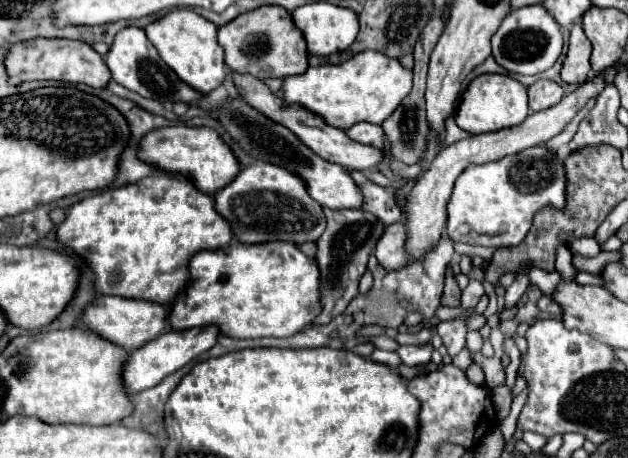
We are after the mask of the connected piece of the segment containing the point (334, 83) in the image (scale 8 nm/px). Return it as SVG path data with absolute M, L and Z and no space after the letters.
M361 51L357 55L353 55L349 61L341 63L341 65L321 65L321 67L309 67L305 73L301 75L293 75L287 77L283 83L283 101L287 105L291 103L299 103L305 109L321 115L329 125L339 127L339 129L349 129L355 123L361 121L369 121L375 125L381 125L397 107L399 103L411 93L413 89L413 69L407 69L401 65L399 59L389 57L381 51Z

